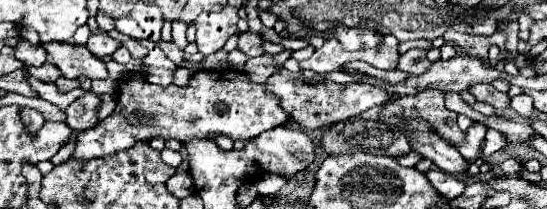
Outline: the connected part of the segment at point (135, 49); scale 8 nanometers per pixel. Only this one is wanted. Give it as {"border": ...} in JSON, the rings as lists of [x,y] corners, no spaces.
{"border":[[[130,38],[127,42],[123,42],[123,46],[129,50],[129,54],[133,56],[133,58],[139,58],[139,60],[143,60],[145,56],[147,56],[147,48],[145,46],[141,46],[136,39]]]}

